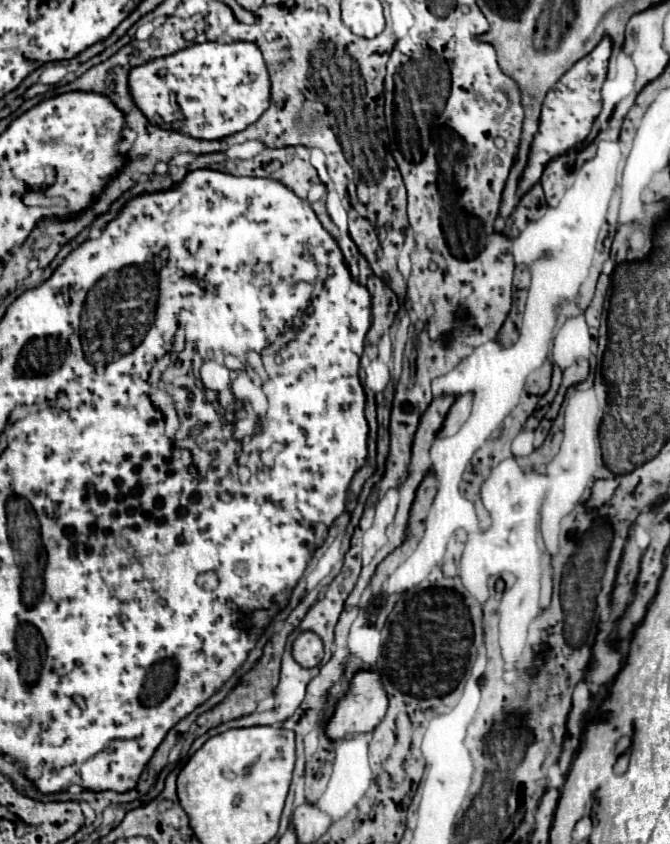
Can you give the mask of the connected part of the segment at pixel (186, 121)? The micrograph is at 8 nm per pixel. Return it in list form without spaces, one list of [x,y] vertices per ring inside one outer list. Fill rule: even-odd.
[[[208,41],[192,45],[174,55],[134,67],[128,83],[134,103],[150,123],[176,129],[186,135],[188,129],[192,129],[194,139],[224,139],[244,131],[270,107],[270,75],[262,51],[258,45],[248,41]],[[198,51],[208,53],[208,57],[196,57]],[[210,69],[216,71],[212,77]]]

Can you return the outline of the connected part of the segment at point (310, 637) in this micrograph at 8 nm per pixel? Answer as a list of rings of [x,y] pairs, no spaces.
[[[300,633],[292,645],[292,655],[302,667],[316,667],[322,661],[322,639],[316,633]]]

